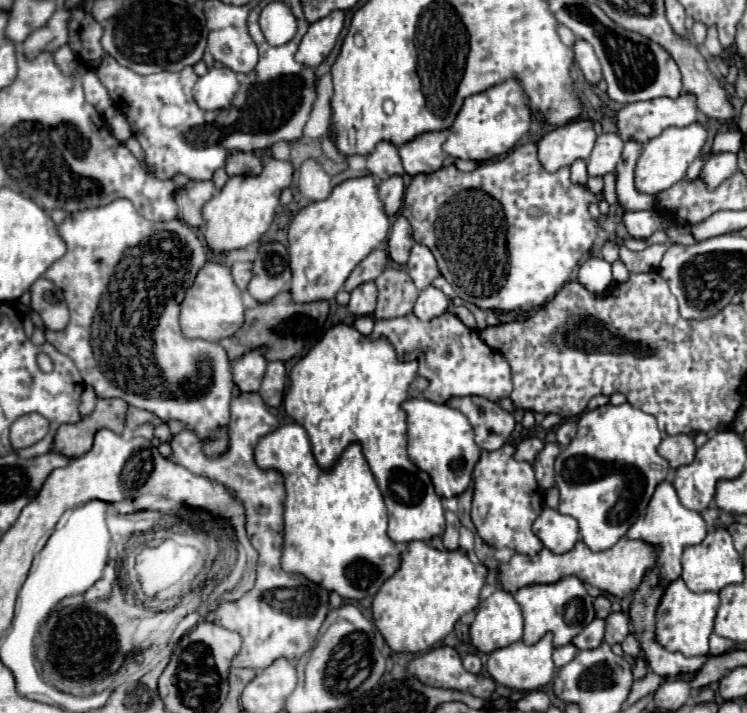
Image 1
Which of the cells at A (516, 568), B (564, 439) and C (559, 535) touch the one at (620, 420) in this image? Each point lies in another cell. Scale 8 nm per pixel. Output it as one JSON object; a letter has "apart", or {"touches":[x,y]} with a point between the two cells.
{"A":{"touches":[604,549]},"B":{"touches":[575,435]},"C":{"touches":[574,518]}}

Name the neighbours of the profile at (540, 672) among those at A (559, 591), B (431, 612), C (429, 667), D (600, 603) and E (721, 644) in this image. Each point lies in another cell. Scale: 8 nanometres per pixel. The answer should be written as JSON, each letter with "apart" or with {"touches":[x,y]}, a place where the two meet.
{"A":{"touches":[540,639]},"B":"apart","C":{"touches":[491,677]},"D":"apart","E":"apart"}

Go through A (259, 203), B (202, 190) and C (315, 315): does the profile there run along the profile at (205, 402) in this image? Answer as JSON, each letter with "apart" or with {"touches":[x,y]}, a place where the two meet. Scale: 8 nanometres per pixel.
{"A":{"touches":[203,241]},"B":{"touches":[186,223]},"C":{"touches":[225,351]}}

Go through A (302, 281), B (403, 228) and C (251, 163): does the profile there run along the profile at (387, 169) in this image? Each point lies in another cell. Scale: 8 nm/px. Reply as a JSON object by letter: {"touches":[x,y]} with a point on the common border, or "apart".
{"A":{"touches":[373,175]},"B":"apart","C":"apart"}

